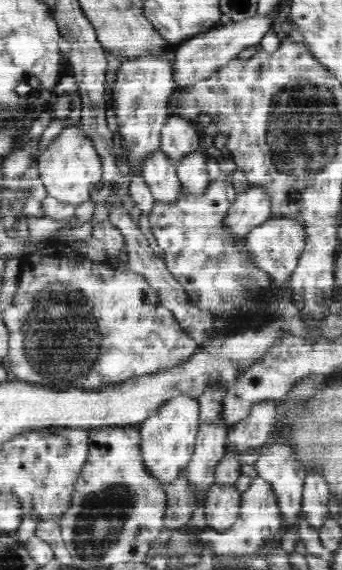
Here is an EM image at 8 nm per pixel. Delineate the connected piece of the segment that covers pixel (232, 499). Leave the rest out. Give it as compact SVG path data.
M212 486L204 499L204 514L206 522L214 530L226 530L236 523L240 514L241 493L236 487Z

